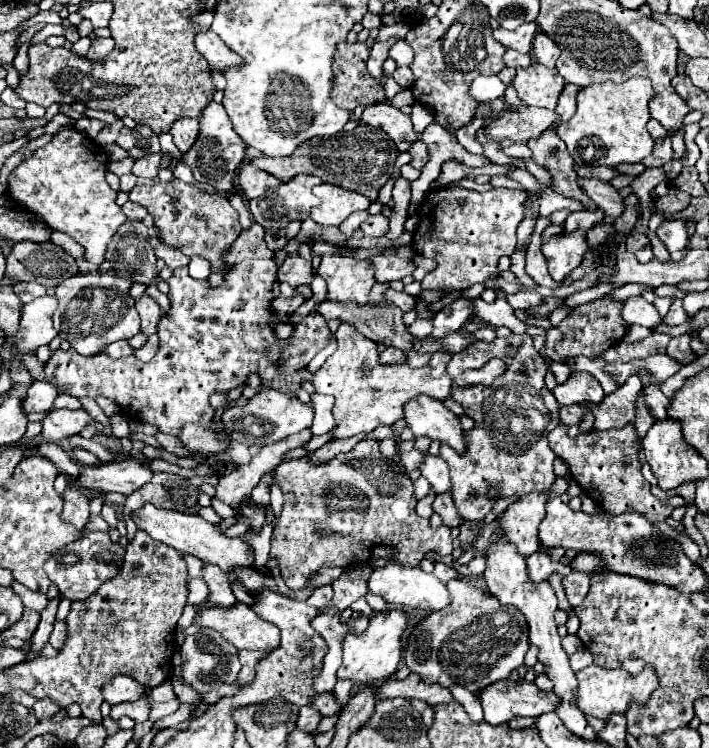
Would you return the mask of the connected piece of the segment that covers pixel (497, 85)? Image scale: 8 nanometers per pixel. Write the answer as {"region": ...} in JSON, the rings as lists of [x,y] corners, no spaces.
{"region":[[[477,76],[471,84],[471,90],[469,94],[479,100],[479,102],[485,102],[485,100],[495,100],[495,98],[501,98],[503,92],[505,92],[505,84],[497,78],[497,76]]]}

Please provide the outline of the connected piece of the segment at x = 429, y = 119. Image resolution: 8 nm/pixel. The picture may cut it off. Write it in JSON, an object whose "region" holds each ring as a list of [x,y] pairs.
{"region":[[[416,101],[412,105],[412,112],[410,116],[413,128],[417,132],[418,138],[419,140],[422,140],[422,133],[425,128],[434,121],[434,110],[426,104]]]}

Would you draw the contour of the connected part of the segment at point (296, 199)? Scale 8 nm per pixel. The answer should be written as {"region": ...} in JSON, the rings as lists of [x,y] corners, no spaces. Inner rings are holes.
{"region":[[[299,174],[291,182],[285,182],[277,188],[271,188],[267,194],[249,201],[249,210],[255,222],[265,230],[285,228],[293,220],[309,218],[313,206],[319,204],[319,198],[311,192],[313,186],[323,180],[311,174]]]}

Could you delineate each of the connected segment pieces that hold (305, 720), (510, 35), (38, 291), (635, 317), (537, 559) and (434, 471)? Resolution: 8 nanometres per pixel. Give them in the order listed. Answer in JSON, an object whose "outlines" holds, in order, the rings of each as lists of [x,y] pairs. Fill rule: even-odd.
{"outlines":[[[[303,706],[301,708],[301,714],[299,714],[299,720],[297,720],[297,728],[299,730],[303,730],[303,732],[315,732],[317,730],[317,724],[321,722],[321,714],[315,710],[315,708],[311,708],[311,706]]],[[[523,24],[517,30],[497,28],[497,30],[493,30],[493,38],[497,42],[501,42],[505,48],[513,48],[513,50],[527,54],[531,50],[531,44],[533,44],[537,30],[539,30],[537,24]]],[[[21,282],[13,290],[15,290],[15,294],[19,296],[19,300],[23,304],[27,304],[27,302],[31,302],[31,300],[47,294],[47,288],[45,286],[39,286],[37,282]]],[[[641,296],[629,298],[625,302],[623,318],[625,318],[627,324],[637,324],[637,326],[643,326],[643,328],[649,328],[649,330],[653,330],[661,322],[661,316],[655,310],[655,306],[645,302],[645,298],[641,298]]],[[[545,548],[537,550],[535,554],[531,554],[531,556],[527,558],[527,570],[529,570],[529,578],[531,578],[533,582],[543,582],[543,580],[547,580],[549,574],[553,574],[553,572],[559,572],[559,574],[565,574],[565,576],[571,572],[569,566],[565,566],[565,564],[561,564],[561,562],[553,562]]],[[[425,454],[425,462],[421,466],[421,474],[429,480],[429,484],[435,488],[437,494],[443,494],[443,492],[451,490],[449,466],[441,460],[441,456]]]]}

